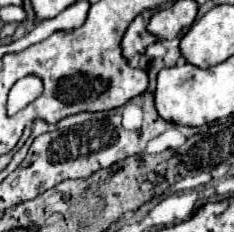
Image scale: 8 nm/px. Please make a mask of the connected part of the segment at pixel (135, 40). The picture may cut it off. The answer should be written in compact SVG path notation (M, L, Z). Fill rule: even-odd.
M136 16L132 20L132 24L128 26L124 38L122 38L122 56L126 60L130 60L134 54L142 54L146 50L146 46L150 46L152 42L156 42L158 38L152 36L146 30L146 22L142 16Z

